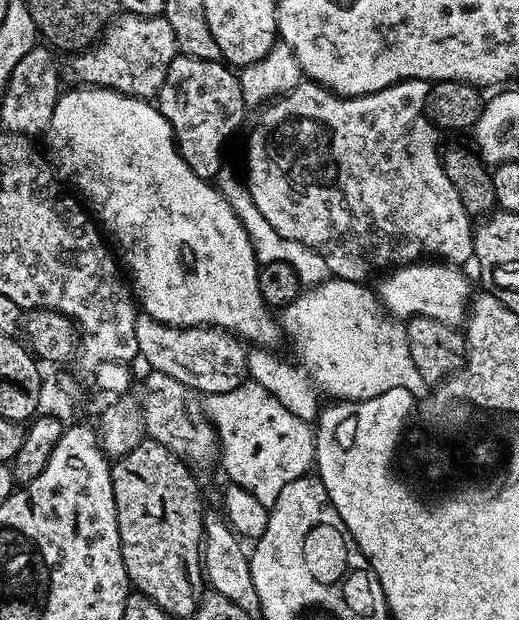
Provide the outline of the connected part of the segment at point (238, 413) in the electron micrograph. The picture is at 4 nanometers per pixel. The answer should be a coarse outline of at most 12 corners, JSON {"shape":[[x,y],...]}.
{"shape":[[265,386],[229,390],[219,456],[268,510],[312,471],[315,433]]}

